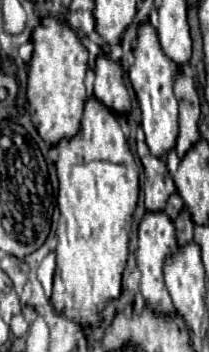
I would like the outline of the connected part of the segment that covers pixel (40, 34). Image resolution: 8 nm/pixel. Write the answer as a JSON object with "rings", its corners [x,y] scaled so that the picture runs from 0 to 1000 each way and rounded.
{"rings":[[[206,48],[158,88],[158,168],[139,185],[129,287],[139,327],[225,412],[273,412],[292,395],[359,389],[388,366],[388,332],[407,304],[407,207],[416,207],[416,139],[388,128],[349,82],[263,48]]]}

